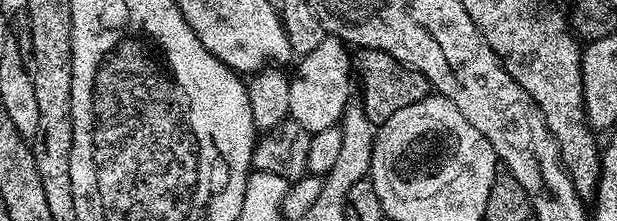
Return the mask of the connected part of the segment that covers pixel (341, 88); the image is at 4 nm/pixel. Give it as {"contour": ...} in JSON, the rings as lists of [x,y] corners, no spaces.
{"contour":[[[325,35],[322,42],[318,42],[315,50],[310,50],[308,56],[299,57],[296,73],[291,73],[289,117],[307,132],[321,132],[327,128],[334,128],[344,119],[344,111],[350,103],[354,92],[354,60],[344,41],[337,36]]]}

